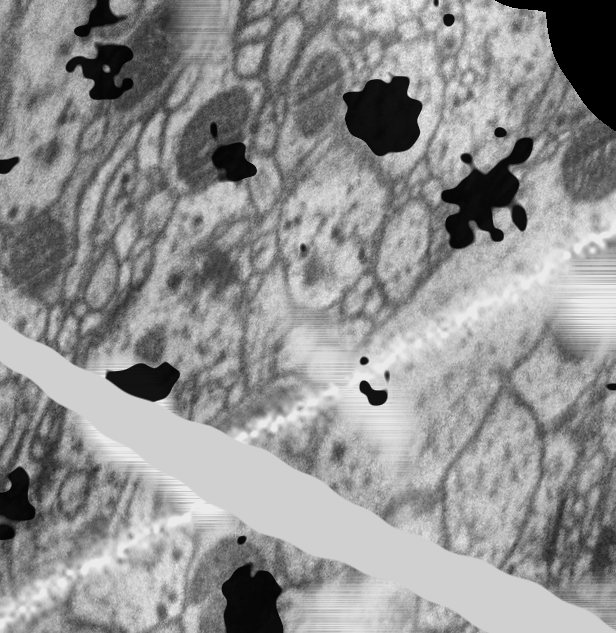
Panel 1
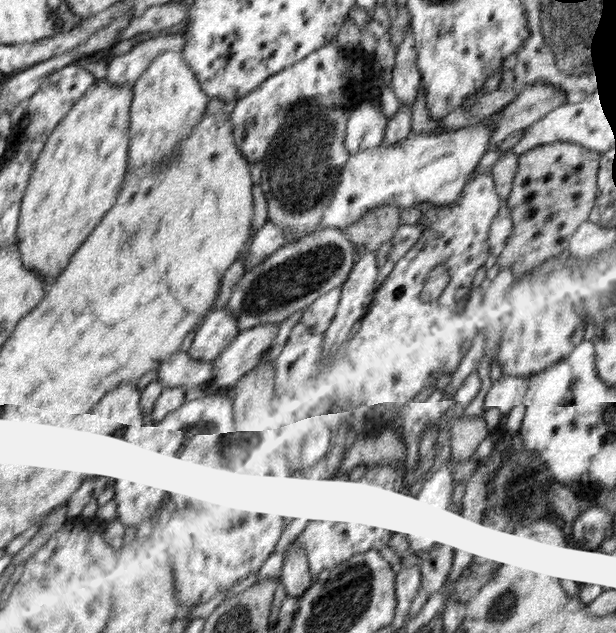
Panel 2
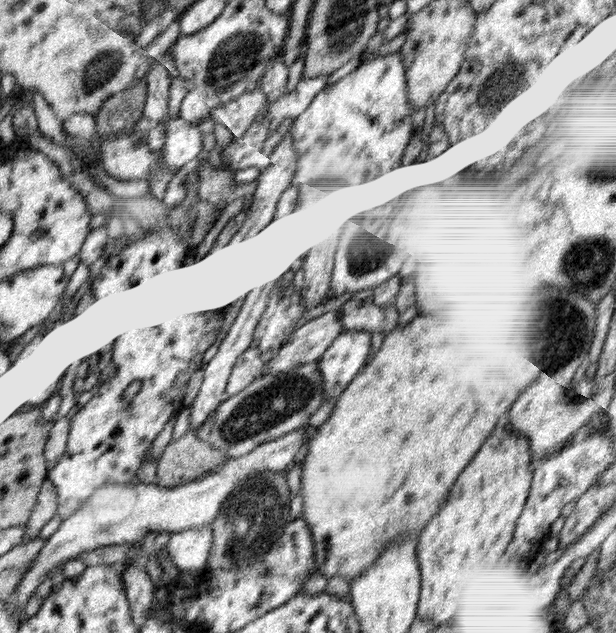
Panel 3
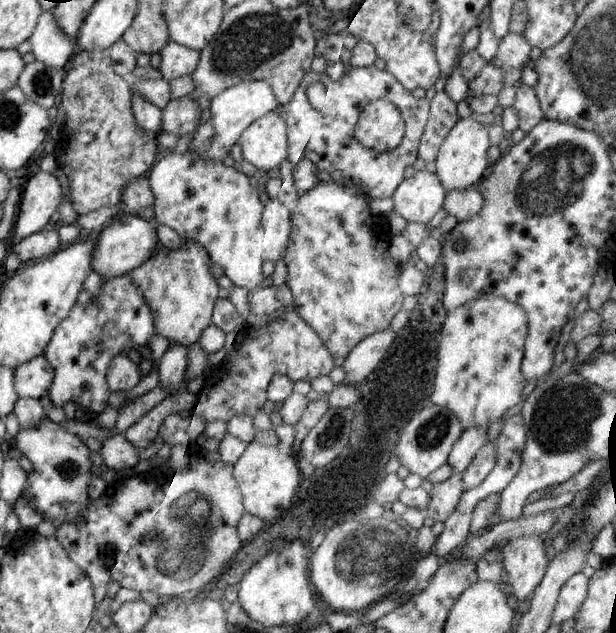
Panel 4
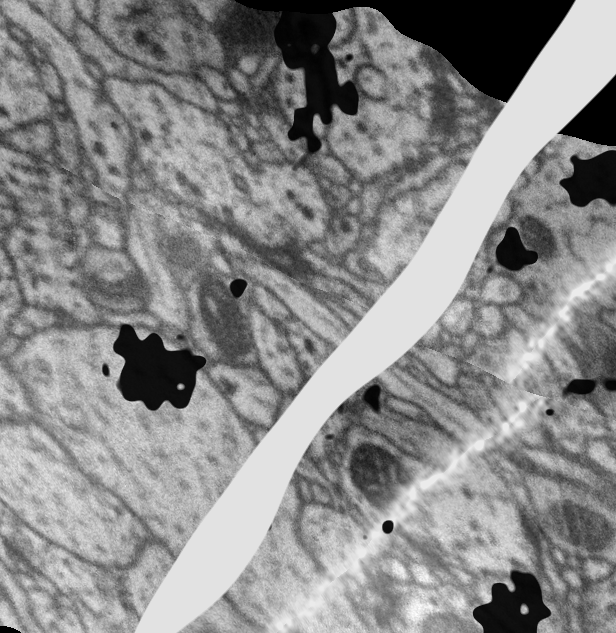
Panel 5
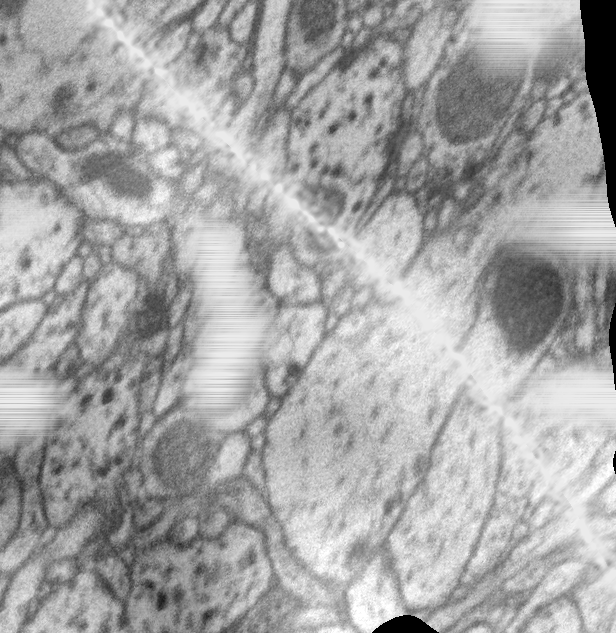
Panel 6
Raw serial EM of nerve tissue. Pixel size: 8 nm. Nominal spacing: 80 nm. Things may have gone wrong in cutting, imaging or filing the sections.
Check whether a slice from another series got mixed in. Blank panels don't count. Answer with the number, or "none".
4

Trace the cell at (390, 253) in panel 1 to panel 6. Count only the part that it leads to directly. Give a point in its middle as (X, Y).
(391, 239)

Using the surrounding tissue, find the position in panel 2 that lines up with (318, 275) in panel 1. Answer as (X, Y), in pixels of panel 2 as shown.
(241, 441)

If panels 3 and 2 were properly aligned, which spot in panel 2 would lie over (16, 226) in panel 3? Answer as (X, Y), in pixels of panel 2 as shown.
(590, 415)

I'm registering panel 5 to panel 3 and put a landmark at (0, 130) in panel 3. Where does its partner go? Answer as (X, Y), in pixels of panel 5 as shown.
(465, 102)

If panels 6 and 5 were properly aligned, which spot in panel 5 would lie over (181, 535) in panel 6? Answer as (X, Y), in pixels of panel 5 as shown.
(105, 232)

